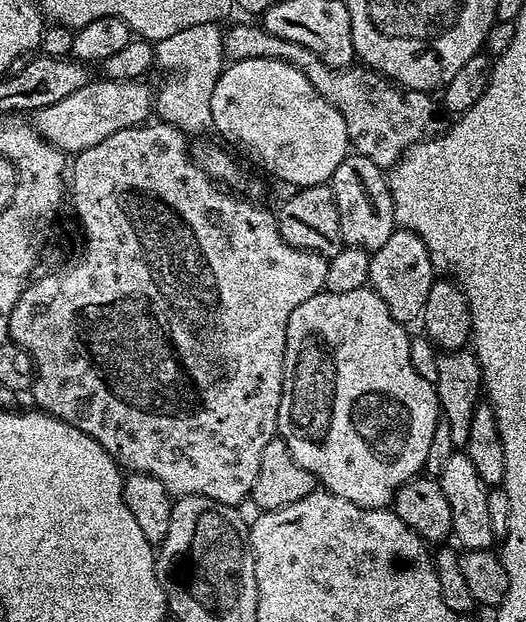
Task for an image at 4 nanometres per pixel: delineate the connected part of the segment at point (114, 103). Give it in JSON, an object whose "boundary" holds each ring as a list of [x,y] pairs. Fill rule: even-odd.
{"boundary":[[[93,78],[88,84],[79,86],[79,90],[67,94],[67,98],[62,98],[51,106],[43,106],[38,112],[32,113],[31,123],[48,144],[54,144],[57,149],[66,154],[76,154],[103,142],[103,138],[111,138],[111,134],[119,130],[135,128],[146,123],[154,111],[154,99],[154,89],[149,89],[141,80]]]}

